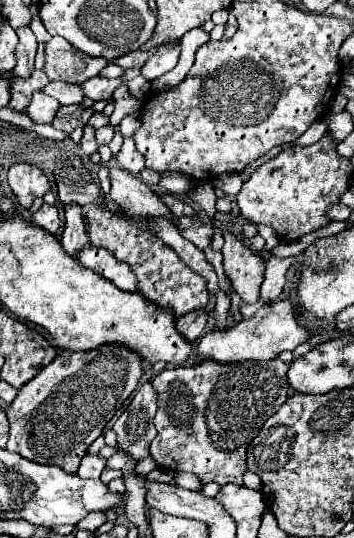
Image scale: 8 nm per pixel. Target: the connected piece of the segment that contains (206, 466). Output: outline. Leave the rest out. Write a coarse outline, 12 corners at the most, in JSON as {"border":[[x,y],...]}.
{"border":[[281,359],[163,369],[159,467],[243,485]]}

